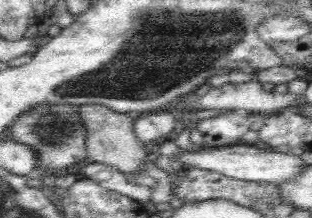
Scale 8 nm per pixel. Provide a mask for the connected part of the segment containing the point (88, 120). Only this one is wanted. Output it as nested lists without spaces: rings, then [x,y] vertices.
[[[86,104],[79,106],[79,119],[85,127],[86,162],[115,167],[126,175],[127,172],[140,172],[149,161],[146,145],[135,137],[134,120],[126,113],[111,110],[104,104]]]

